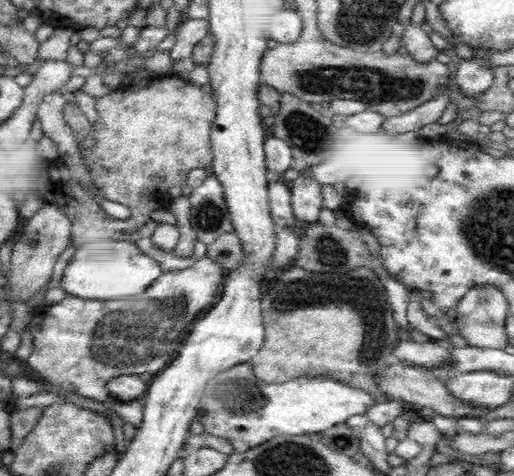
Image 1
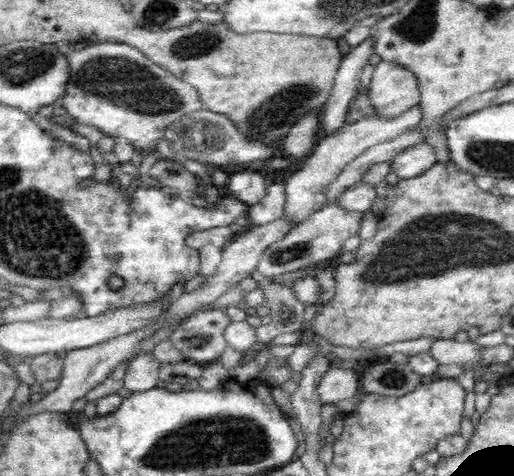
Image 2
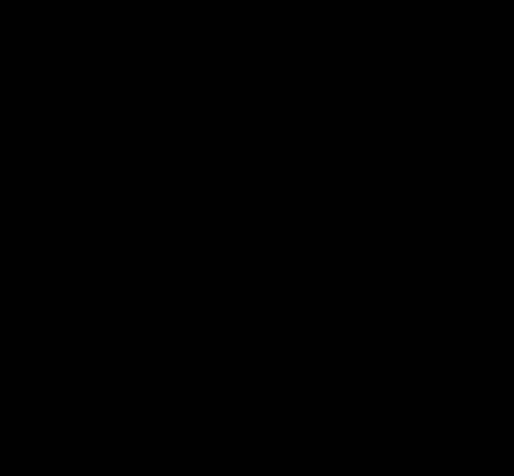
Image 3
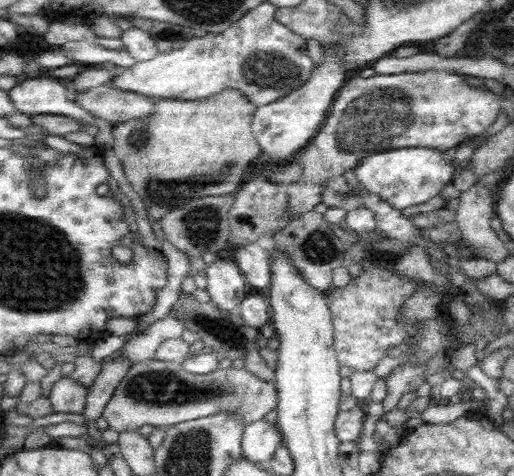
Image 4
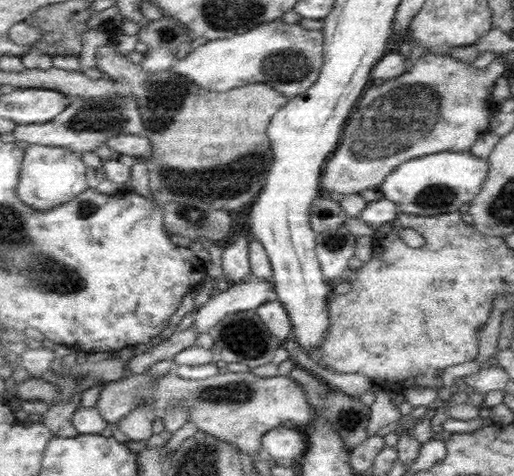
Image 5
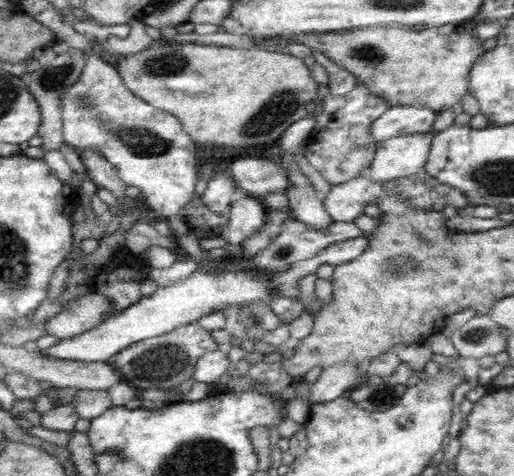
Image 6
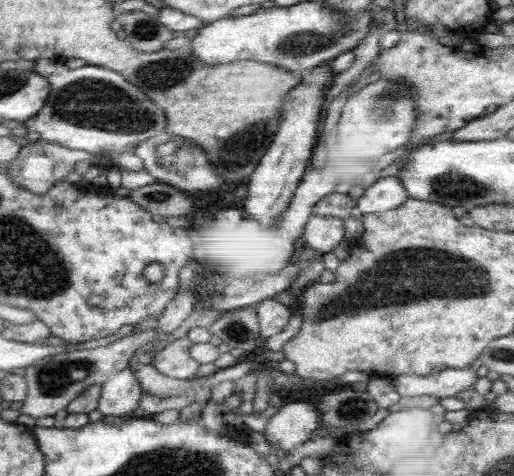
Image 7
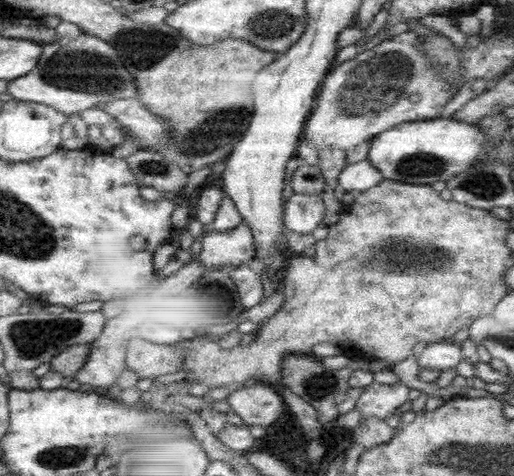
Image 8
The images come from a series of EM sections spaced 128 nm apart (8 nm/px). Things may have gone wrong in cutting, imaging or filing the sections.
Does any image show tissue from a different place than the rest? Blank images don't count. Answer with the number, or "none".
none

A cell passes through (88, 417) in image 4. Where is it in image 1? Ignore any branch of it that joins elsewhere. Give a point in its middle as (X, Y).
(427, 112)

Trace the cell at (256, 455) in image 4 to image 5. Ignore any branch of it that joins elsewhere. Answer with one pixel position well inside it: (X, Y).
(279, 443)

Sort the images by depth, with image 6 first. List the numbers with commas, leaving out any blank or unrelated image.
6, 2, 7, 8, 5, 1, 4

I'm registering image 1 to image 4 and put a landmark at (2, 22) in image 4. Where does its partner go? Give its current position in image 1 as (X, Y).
(500, 467)

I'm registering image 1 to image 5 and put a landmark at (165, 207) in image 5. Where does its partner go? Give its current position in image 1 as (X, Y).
(370, 274)

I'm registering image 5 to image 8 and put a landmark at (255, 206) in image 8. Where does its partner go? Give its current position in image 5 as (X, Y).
(285, 243)

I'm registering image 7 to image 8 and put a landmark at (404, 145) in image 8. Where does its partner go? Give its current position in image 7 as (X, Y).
(418, 167)

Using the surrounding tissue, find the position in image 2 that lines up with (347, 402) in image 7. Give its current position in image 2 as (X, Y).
(378, 373)

